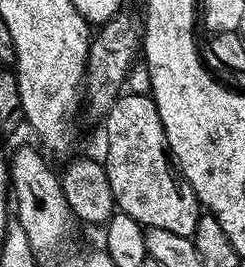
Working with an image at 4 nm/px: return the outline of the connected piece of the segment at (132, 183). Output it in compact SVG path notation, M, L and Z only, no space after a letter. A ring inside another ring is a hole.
M124 93L107 110L105 122L105 166L116 208L129 213L129 217L145 229L166 229L181 233L181 237L191 237L197 229L201 204L171 157L165 125L161 125L161 113L157 113L155 100L150 95Z

